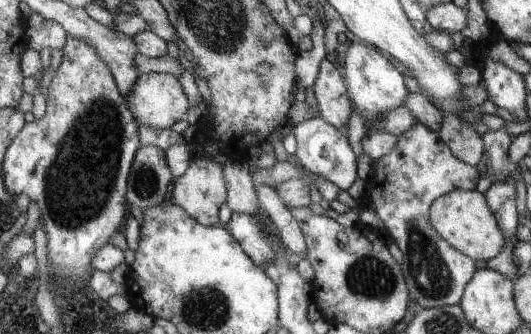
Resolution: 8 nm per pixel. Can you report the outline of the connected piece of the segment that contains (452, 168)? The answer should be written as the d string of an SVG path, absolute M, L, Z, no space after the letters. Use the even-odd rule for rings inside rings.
M417 122L409 130L397 136L397 144L391 152L373 162L373 176L366 181L366 196L371 202L372 210L383 220L389 236L397 244L403 253L401 268L403 276L406 276L410 288L411 298L421 308L442 307L447 305L459 305L465 294L466 286L474 278L477 268L470 256L465 256L456 248L451 248L430 221L431 204L439 196L457 189L475 190L478 186L479 172L475 166L471 166L457 159L447 144L441 139L440 132Z

